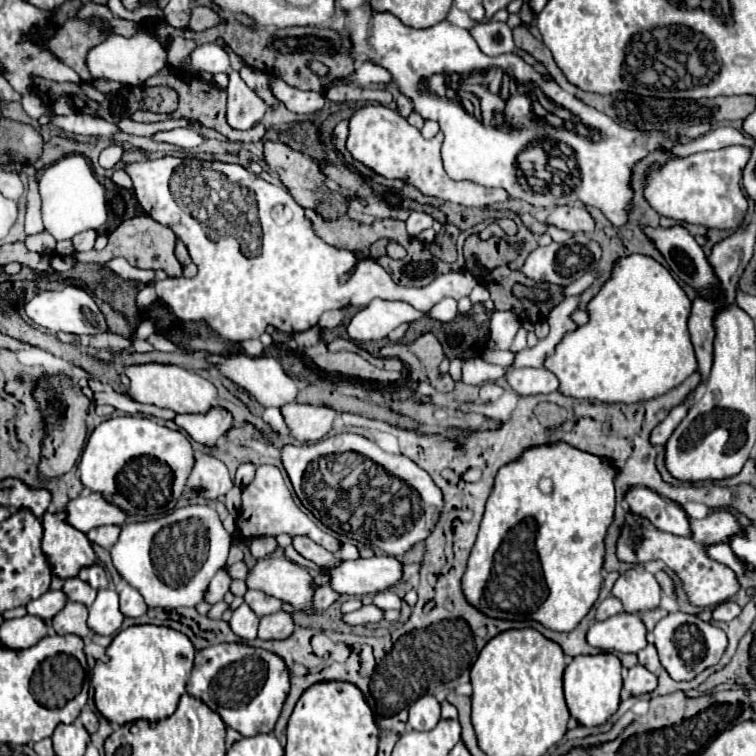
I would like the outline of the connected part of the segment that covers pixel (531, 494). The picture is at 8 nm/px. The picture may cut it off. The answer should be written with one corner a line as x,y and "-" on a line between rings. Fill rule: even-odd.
564,441
528,447
518,459
500,467
462,579
466,599
488,617
532,619
552,631
572,631
592,609
600,593
606,553
604,539
614,521
616,507
616,475
618,469
608,457
576,449
-
542,477
554,481
550,495
538,491

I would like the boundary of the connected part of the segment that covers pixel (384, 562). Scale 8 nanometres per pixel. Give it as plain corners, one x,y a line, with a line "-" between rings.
380,555
380,557
372,557
372,559
356,559
356,561
342,561
342,565
338,565
338,569
334,569
334,573
326,571
330,575
330,583
334,585
334,589
338,589
338,593
342,595
368,595
368,593
380,593
386,589
392,589
394,585
398,585
402,581
402,563
396,557
390,555

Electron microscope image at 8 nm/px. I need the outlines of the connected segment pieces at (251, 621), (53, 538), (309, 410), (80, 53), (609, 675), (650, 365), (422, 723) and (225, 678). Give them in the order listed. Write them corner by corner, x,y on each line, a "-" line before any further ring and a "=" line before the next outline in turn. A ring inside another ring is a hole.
242,603
234,611
234,615
230,619
230,627
242,639
256,639
256,635
258,635
258,621
260,621
258,615
246,603
=
64,511
44,513
44,539
42,549
50,559
52,573
64,579
76,577
78,571
96,561
88,537
68,523
=
288,403
282,407
288,431
302,443
320,441
334,425
336,411
322,405
=
68,19
62,27
56,29
56,35
48,41
48,45
58,57
62,57
62,61
66,61
66,65
70,65
82,77
82,81
94,85
102,93
110,93
114,89
120,89
122,85
118,85
116,81
94,81
86,69
86,53
90,45
98,45
98,41
104,41
108,37
100,31
100,25
102,23
96,19
=
612,653
578,655
570,661
570,665
564,671
564,695
570,715
578,723
586,727
596,727
612,717
612,713
618,709
620,703
620,689
622,689
620,669
622,669
620,659
=
640,253
618,257
612,265
610,279
588,303
588,323
568,331
556,345
554,353
544,359
558,381
558,391
572,399
596,399
602,403
642,403
656,399
682,385
698,369
694,345
688,333
690,299
672,273
656,259
=
424,695
410,705
408,725
416,731
430,731
440,721
440,703
434,695
=
220,643
196,653
186,691
204,701
240,735
256,737
260,733
272,733
290,691
290,673
284,659
272,651
244,643

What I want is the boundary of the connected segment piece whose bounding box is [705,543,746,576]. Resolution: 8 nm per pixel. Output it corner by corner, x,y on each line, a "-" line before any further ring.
725,543
708,546
705,548
705,552
712,559
729,566
739,576
746,571
744,564

